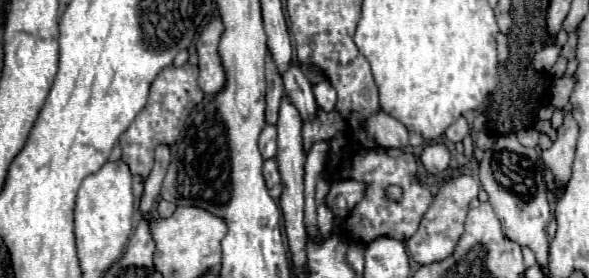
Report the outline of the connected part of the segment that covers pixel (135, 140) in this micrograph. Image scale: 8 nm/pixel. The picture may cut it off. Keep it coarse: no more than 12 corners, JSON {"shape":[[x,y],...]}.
{"shape":[[167,66],[121,134],[123,160],[143,178],[157,144],[173,146],[203,100],[197,66]]}

